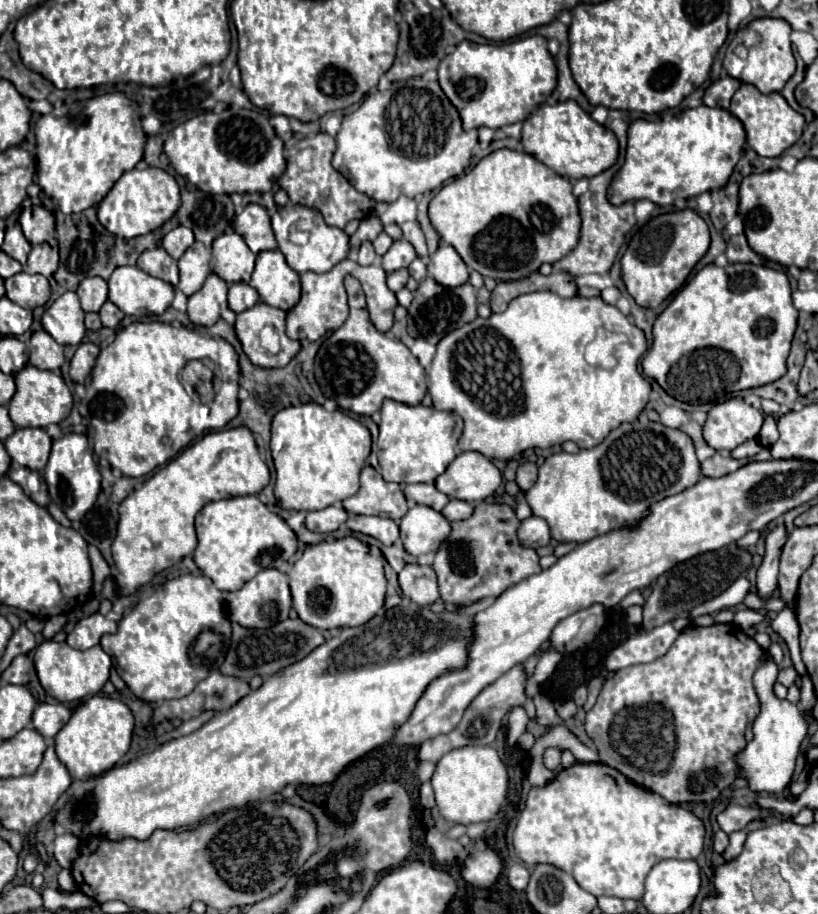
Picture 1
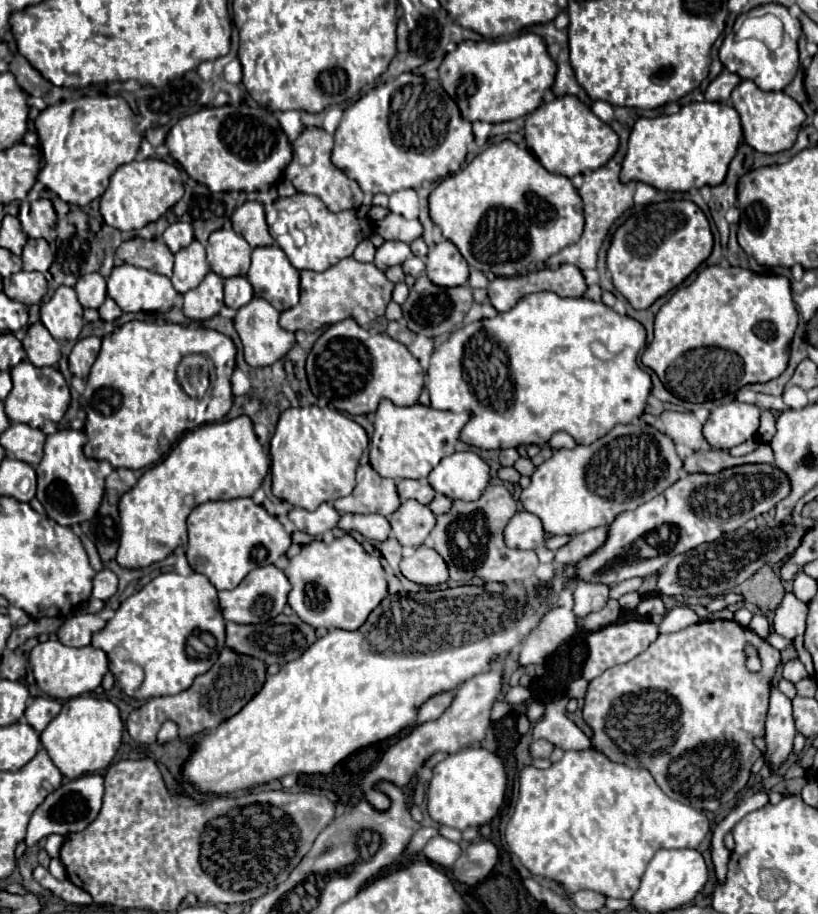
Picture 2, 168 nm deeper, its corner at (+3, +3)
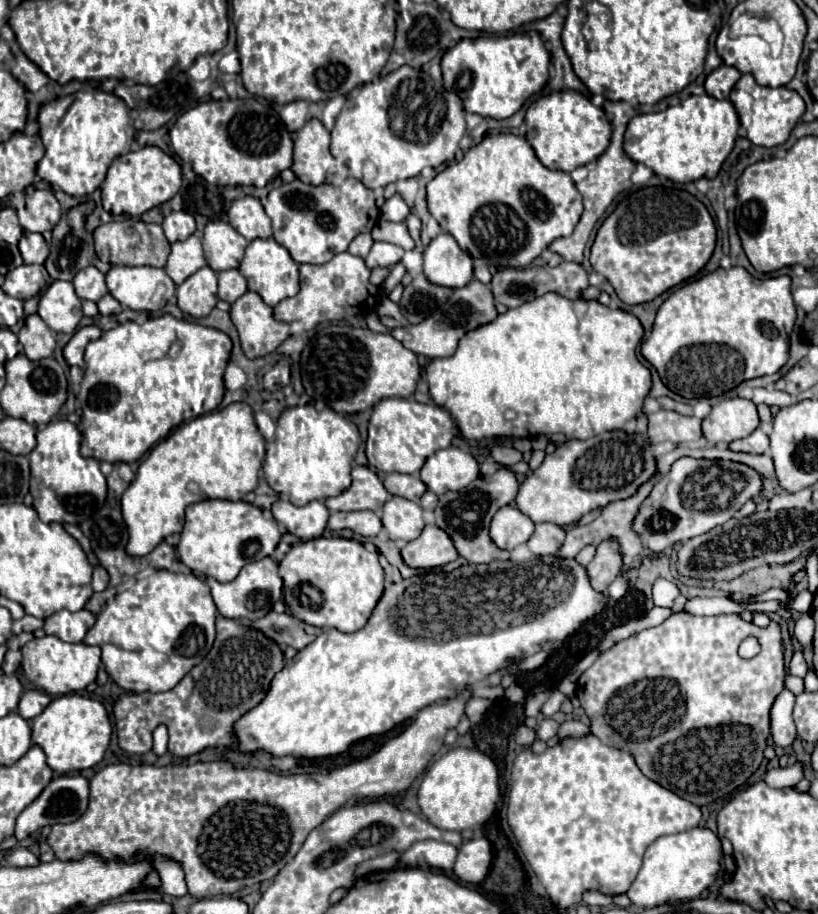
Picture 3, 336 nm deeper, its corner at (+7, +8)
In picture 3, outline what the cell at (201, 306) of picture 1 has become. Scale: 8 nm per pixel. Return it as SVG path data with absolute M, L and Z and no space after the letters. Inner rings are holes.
M209 266L197 270L177 286L177 306L193 318L207 316L217 302L217 274Z

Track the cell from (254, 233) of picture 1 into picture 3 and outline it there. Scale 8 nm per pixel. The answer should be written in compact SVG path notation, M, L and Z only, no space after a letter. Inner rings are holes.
M245 196L233 202L229 208L229 224L247 240L269 238L273 234L269 216L265 214L261 202L253 196Z

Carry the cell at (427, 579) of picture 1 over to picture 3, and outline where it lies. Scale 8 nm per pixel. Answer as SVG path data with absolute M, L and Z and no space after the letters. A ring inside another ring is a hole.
M427 524L417 540L405 544L401 556L411 568L437 568L455 560L459 554L445 530L435 524Z

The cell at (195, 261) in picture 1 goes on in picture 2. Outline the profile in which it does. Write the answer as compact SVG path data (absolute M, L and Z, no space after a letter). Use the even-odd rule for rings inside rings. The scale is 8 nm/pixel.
M193 239L191 245L175 253L175 269L171 281L179 293L195 289L207 273L209 273L209 263L205 259L205 247L197 239Z

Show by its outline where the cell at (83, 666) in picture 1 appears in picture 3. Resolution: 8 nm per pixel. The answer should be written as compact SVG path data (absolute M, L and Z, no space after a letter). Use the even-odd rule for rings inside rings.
M57 636L33 638L31 642L27 642L21 648L21 652L23 657L21 669L24 675L31 682L35 682L35 686L43 688L51 696L85 690L91 682L95 682L97 670L99 670L99 664L101 664L101 648L87 646L83 642L69 644L69 642L59 640Z

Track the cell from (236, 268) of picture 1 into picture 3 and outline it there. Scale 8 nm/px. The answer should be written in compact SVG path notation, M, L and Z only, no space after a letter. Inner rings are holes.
M211 220L205 226L203 250L205 250L207 264L215 272L239 268L245 248L247 248L247 240L227 222Z

